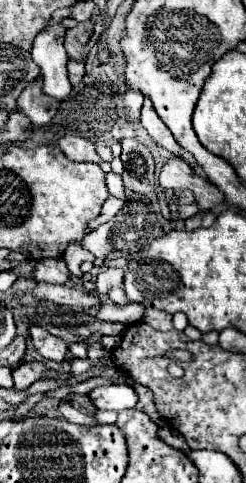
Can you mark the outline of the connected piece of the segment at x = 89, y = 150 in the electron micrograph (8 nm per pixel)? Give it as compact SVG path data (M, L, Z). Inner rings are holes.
M79 136L59 138L59 148L63 150L63 154L69 160L75 160L75 162L95 162L95 164L99 164L99 160L101 160L95 152L95 146L89 140L79 138Z

